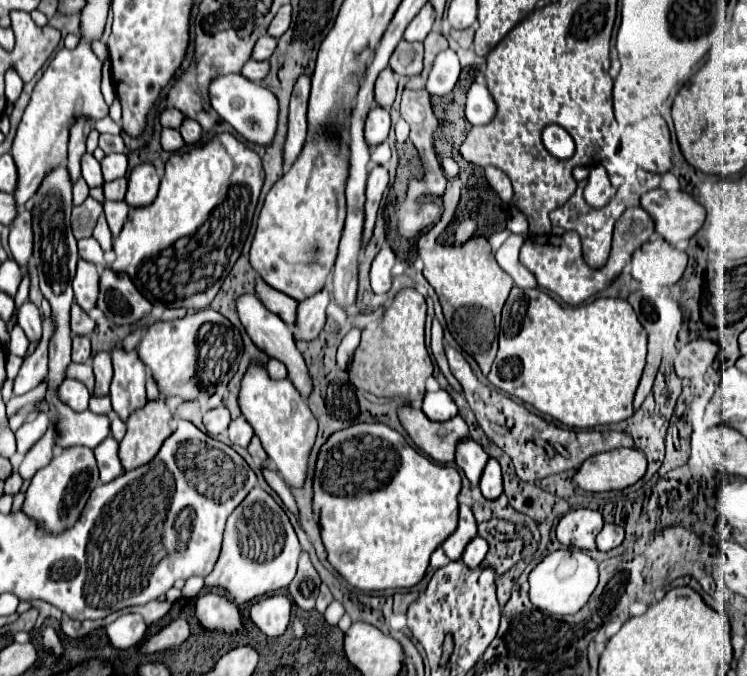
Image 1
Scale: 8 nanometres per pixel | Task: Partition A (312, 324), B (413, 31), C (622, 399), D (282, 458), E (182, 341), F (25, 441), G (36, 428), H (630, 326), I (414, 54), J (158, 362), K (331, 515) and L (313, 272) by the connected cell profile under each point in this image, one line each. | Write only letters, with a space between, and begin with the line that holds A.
A
B
C H
D
E J
F G
I
K
L

